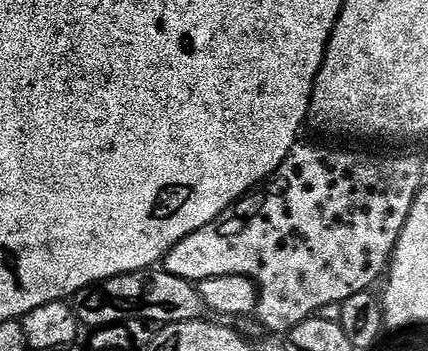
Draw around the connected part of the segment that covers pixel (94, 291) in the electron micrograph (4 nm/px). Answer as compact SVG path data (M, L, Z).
M158 265L146 267L143 271L108 277L101 279L98 283L88 285L73 295L72 306L79 324L86 329L111 327L112 324L119 322L120 317L126 317L122 315L131 315L134 319L147 319L150 323L165 325L168 323L187 323L193 319L202 319L207 314L206 302L200 297L197 286L189 283L184 277L172 277L172 273L168 273Z

